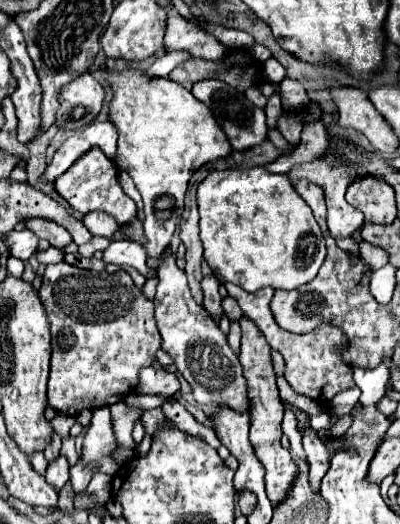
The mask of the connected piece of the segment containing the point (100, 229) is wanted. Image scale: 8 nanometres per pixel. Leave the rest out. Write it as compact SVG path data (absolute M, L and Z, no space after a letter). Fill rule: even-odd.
M89 212L83 216L83 224L87 226L87 230L93 234L93 236L105 236L109 240L113 240L119 224L115 224L115 220L105 214L105 212Z

